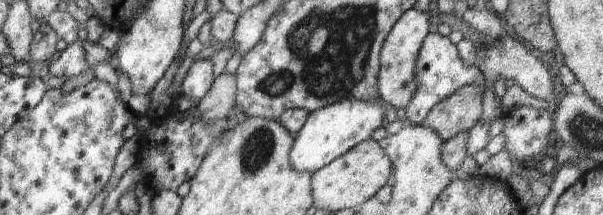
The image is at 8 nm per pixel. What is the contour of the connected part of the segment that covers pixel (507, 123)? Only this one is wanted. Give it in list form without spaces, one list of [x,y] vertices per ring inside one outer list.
[[[516,107],[503,118],[504,149],[519,169],[548,146],[551,117],[547,109]]]

